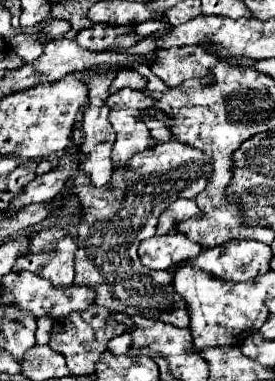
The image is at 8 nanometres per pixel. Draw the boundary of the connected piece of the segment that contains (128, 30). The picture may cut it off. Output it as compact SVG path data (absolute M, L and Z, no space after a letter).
M96 23L92 29L82 29L80 35L76 37L78 45L90 51L102 51L102 49L128 49L136 45L136 33L134 27L124 25L102 25Z

